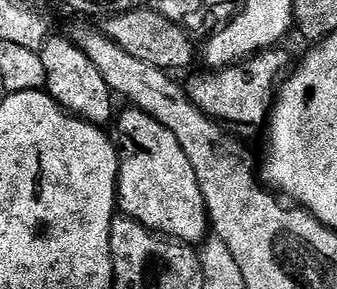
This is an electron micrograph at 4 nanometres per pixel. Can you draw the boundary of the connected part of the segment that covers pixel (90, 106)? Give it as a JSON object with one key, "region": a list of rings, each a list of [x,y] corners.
{"region":[[[49,35],[44,47],[38,52],[42,65],[45,66],[44,88],[65,112],[97,126],[111,125],[114,120],[114,112],[112,116],[114,94],[110,86],[106,86],[102,74],[98,74],[98,66],[94,66],[94,62],[90,62],[90,58],[82,54],[76,41],[67,35],[64,36]]]}

